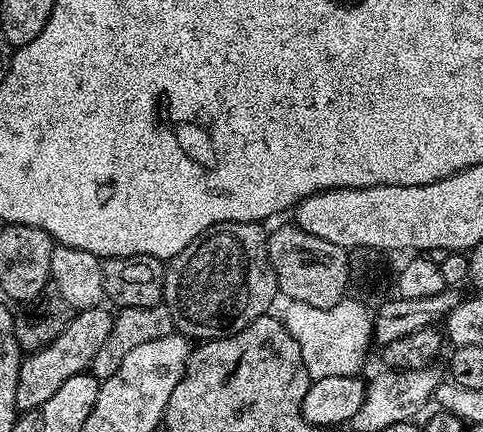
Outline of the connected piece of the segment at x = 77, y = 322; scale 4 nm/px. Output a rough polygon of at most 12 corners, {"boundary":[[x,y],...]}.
{"boundary":[[106,308],[77,311],[68,328],[27,353],[19,411],[34,412],[87,373],[112,332]]}

